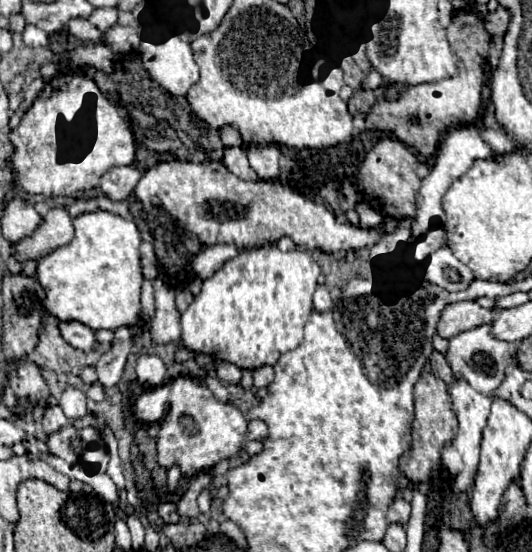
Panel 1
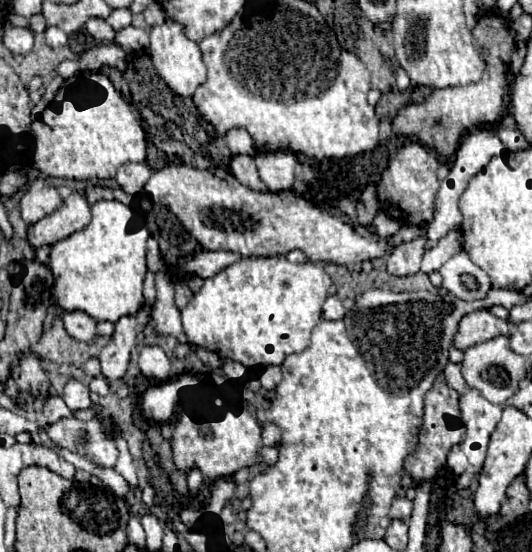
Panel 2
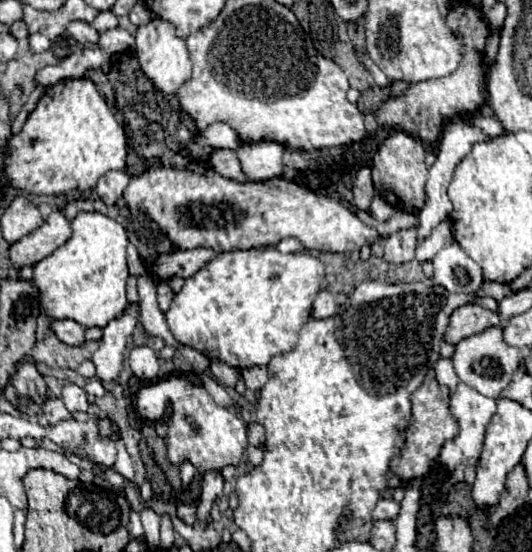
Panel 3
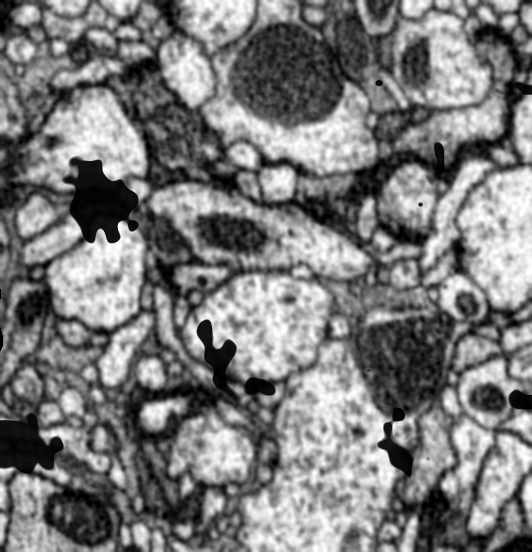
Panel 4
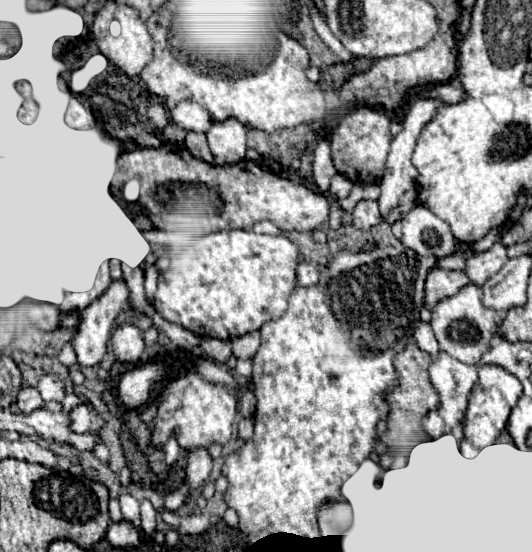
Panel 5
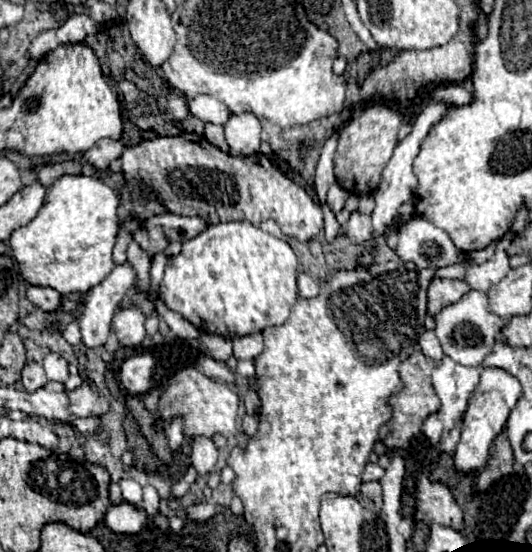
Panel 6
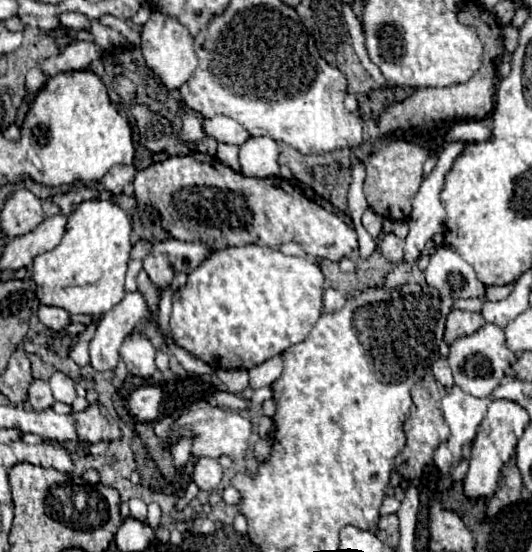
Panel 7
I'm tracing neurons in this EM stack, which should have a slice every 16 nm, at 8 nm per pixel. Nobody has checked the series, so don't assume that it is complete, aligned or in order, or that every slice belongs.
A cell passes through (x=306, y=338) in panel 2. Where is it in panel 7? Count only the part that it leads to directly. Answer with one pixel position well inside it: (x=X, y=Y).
(x=246, y=308)

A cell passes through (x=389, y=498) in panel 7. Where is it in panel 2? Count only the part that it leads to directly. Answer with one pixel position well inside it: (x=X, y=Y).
(x=402, y=509)

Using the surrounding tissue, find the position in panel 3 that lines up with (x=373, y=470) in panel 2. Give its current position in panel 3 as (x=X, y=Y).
(x=355, y=474)

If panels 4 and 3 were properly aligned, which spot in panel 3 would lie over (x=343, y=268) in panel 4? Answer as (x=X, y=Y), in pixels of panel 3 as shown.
(x=338, y=239)

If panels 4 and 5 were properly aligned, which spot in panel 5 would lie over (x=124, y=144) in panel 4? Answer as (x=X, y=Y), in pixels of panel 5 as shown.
(x=72, y=120)

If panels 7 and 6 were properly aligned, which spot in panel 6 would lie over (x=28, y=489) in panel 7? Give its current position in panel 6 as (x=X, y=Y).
(x=10, y=463)

